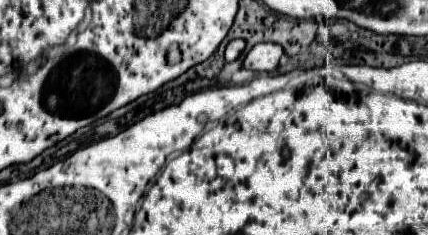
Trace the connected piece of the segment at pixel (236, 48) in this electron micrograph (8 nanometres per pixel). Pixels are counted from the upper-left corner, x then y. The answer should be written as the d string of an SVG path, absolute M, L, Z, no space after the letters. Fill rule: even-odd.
M234 39L234 41L230 41L228 47L226 47L226 61L228 61L228 63L236 61L236 59L240 57L240 53L244 51L244 47L246 47L246 43L244 43L242 39Z

